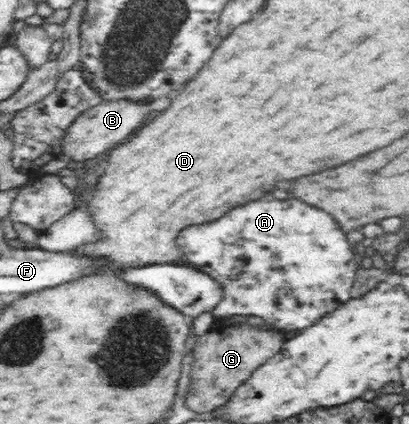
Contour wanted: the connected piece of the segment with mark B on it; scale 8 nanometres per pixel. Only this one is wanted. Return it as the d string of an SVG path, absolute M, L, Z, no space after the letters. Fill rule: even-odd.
M118 98L117 100L100 99L98 104L88 111L84 111L70 127L66 137L66 145L54 155L67 159L83 160L96 157L99 153L108 152L116 145L126 142L134 132L138 132L146 125L157 111L154 109L154 98Z

